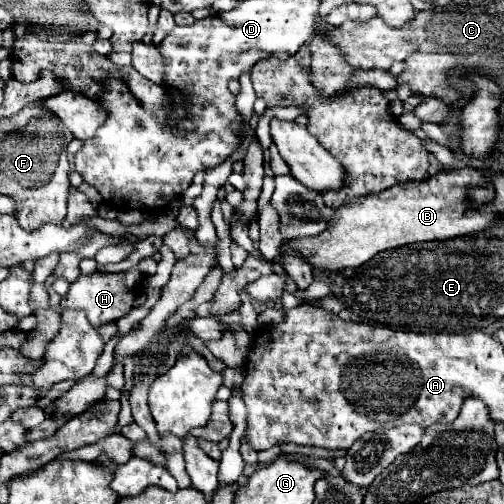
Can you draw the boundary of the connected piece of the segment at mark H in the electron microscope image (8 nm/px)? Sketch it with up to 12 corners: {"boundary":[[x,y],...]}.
{"boundary":[[139,268],[81,274],[61,306],[83,308],[95,328],[125,316]]}

